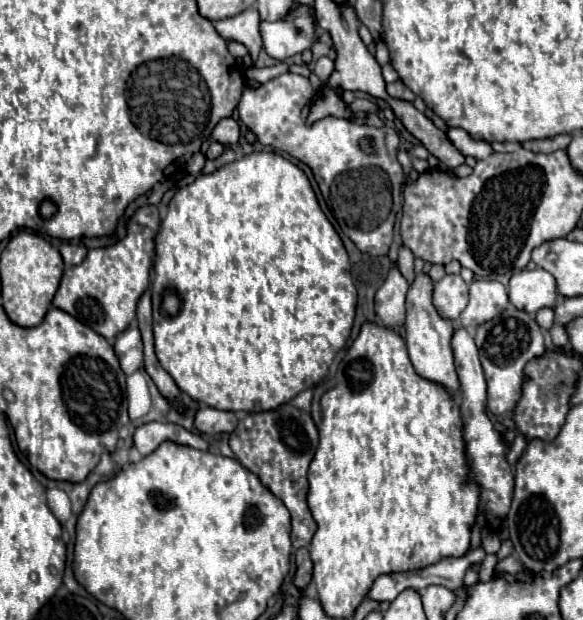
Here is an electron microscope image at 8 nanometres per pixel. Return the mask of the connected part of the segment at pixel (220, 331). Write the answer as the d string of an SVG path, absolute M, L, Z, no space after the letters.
M251 153L239 161L233 161L217 169L211 175L199 175L191 185L177 189L175 197L169 203L167 217L161 221L161 229L155 243L157 259L155 277L151 283L155 353L161 367L173 377L173 381L183 393L207 407L215 407L221 411L261 413L289 403L301 391L311 389L321 377L327 375L329 365L333 363L335 355L339 353L339 349L343 349L351 335L357 305L357 289L353 285L347 251L337 231L321 211L307 175L297 165L275 153Z

